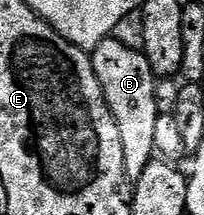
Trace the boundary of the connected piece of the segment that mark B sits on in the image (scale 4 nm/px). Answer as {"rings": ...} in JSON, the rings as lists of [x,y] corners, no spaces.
{"rings":[[[114,38],[100,41],[98,48],[92,52],[92,58],[96,77],[100,81],[100,89],[120,129],[120,145],[124,145],[124,173],[127,180],[135,181],[156,155],[153,142],[160,107],[158,107],[158,95],[154,92],[154,82],[156,82],[154,70],[148,65],[141,51],[130,49]]]}

